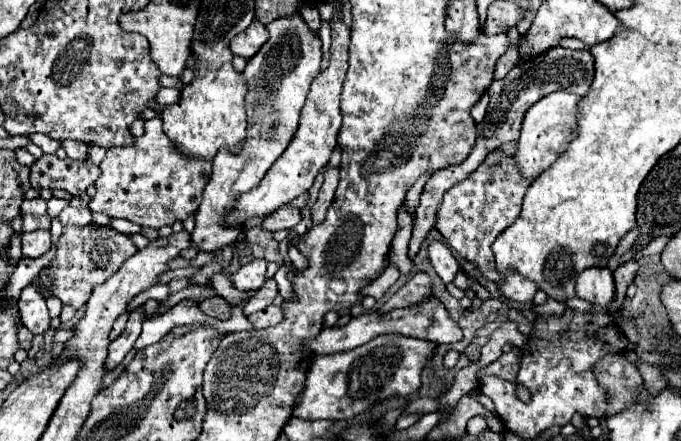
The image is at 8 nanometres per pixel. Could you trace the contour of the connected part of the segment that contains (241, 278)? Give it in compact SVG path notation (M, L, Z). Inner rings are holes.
M253 258L251 262L243 264L235 274L231 274L229 280L241 292L259 290L263 286L263 282L265 282L265 268L267 268L267 260Z

